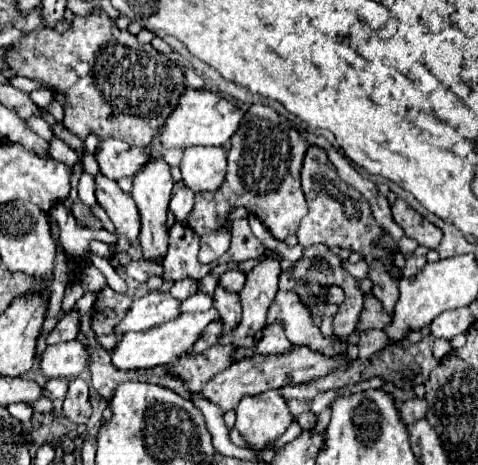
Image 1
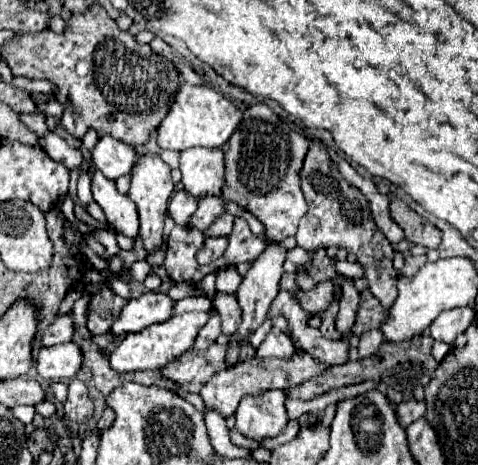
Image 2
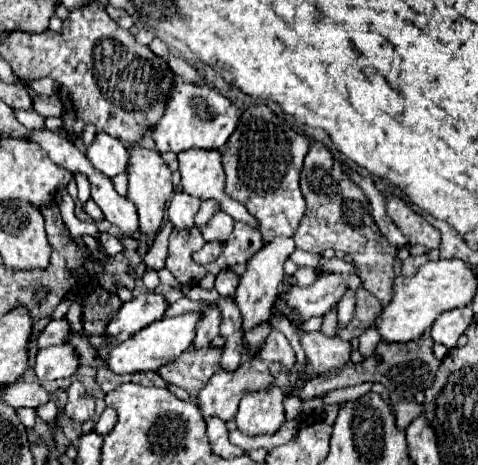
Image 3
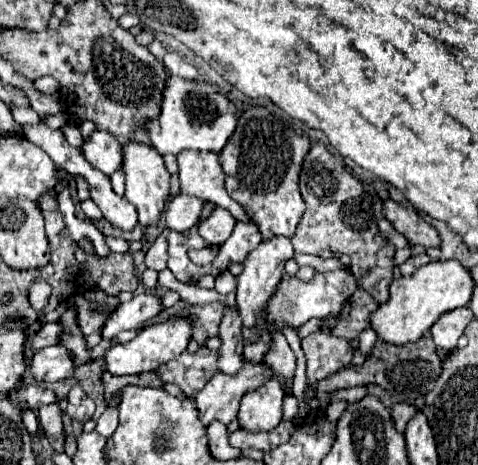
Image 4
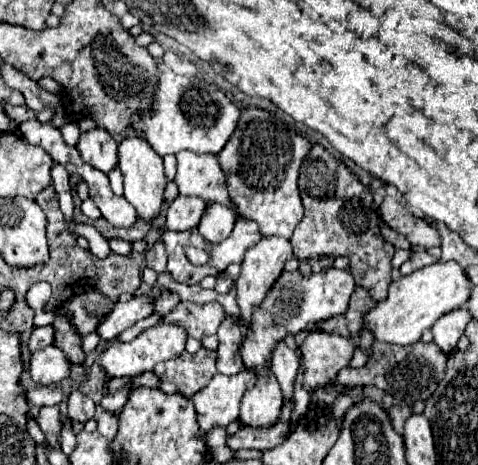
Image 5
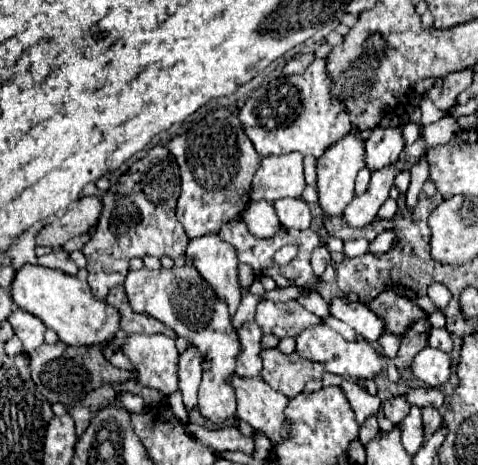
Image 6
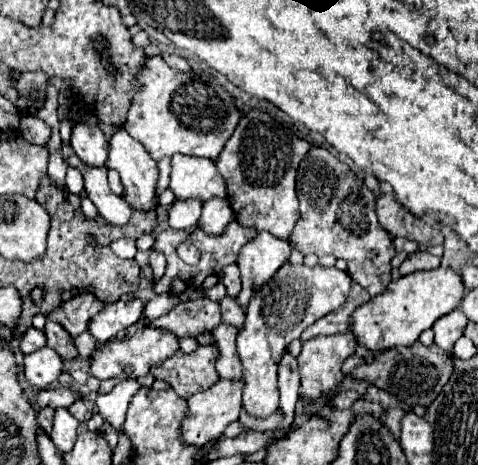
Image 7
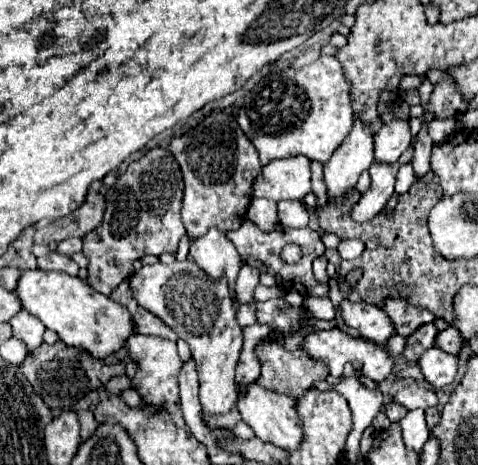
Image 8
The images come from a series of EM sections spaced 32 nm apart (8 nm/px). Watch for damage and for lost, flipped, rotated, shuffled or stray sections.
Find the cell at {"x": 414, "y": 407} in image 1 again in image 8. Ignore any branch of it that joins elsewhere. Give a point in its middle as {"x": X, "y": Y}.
{"x": 88, "y": 426}

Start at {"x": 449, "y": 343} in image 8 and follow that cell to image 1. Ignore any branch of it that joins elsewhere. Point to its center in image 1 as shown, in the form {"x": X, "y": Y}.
{"x": 66, "y": 330}

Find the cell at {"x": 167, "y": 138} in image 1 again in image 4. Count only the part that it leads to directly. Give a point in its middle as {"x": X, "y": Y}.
{"x": 194, "y": 117}

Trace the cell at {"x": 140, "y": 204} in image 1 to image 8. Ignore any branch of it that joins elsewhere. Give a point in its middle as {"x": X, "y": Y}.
{"x": 355, "y": 154}

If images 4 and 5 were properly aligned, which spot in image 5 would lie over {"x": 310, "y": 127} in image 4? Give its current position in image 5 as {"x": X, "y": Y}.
{"x": 310, "y": 127}

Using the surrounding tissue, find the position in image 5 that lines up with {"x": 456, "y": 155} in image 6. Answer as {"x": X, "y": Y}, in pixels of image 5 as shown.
{"x": 21, "y": 155}

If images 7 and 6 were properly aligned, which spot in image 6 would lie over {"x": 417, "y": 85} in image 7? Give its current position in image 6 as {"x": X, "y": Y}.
{"x": 60, "y": 85}

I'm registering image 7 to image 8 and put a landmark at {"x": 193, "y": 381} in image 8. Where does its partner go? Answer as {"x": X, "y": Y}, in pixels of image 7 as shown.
{"x": 284, "y": 381}

